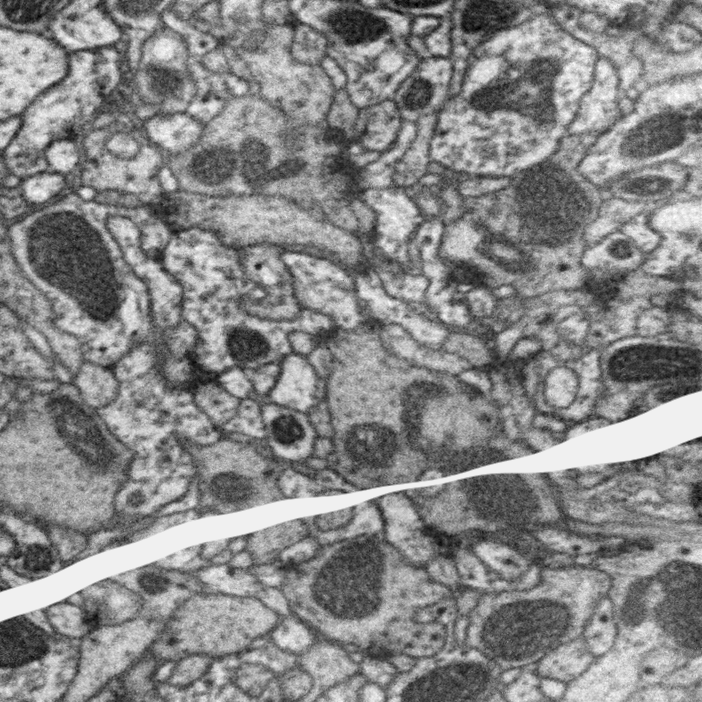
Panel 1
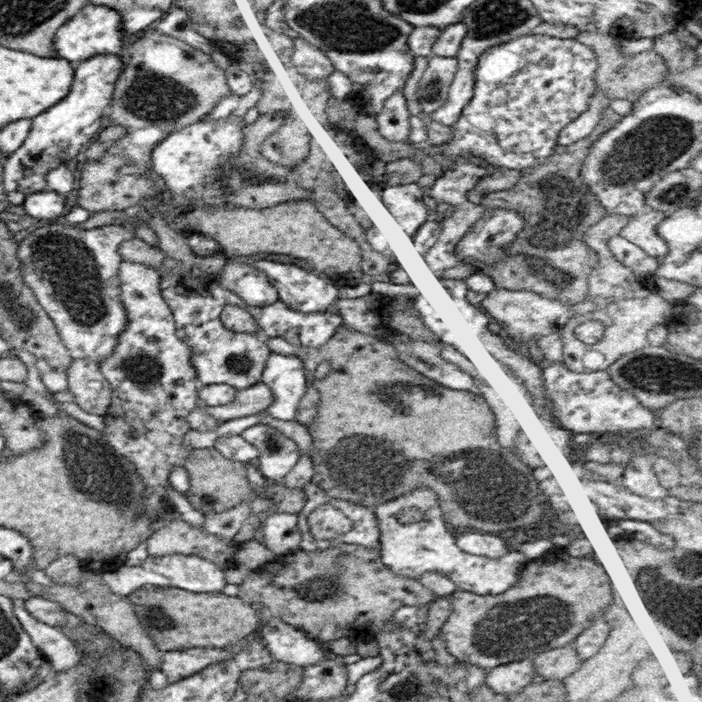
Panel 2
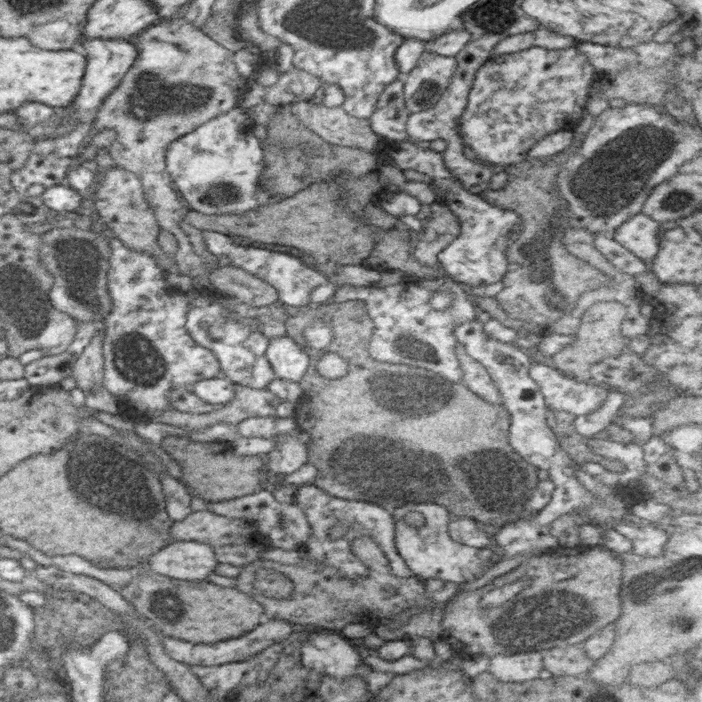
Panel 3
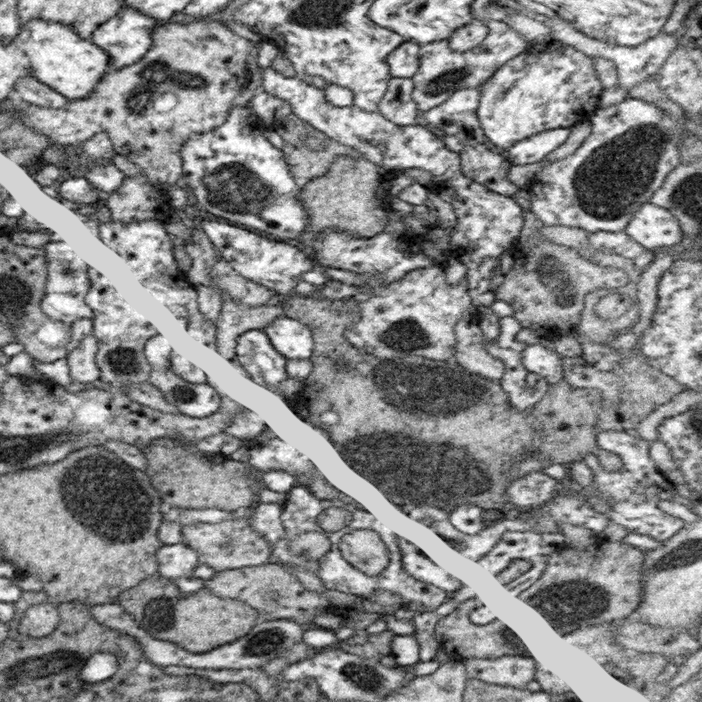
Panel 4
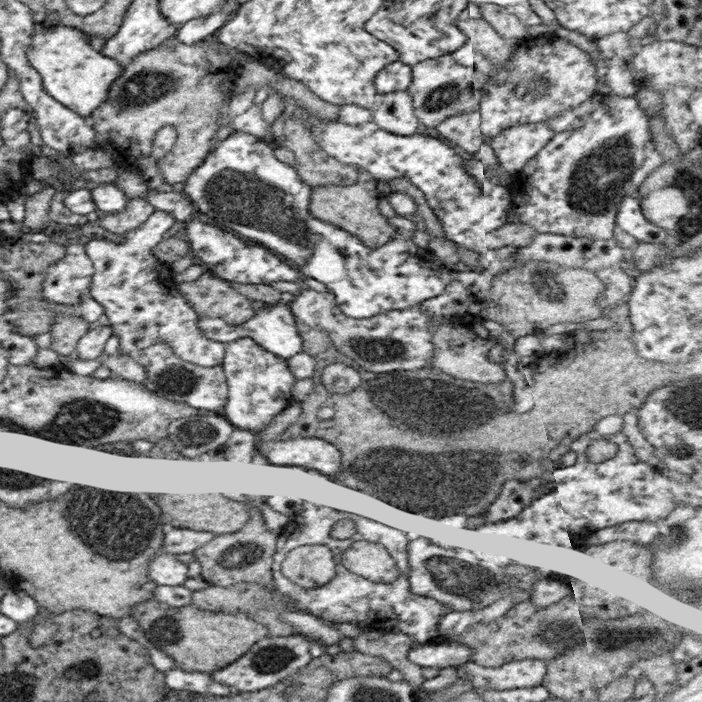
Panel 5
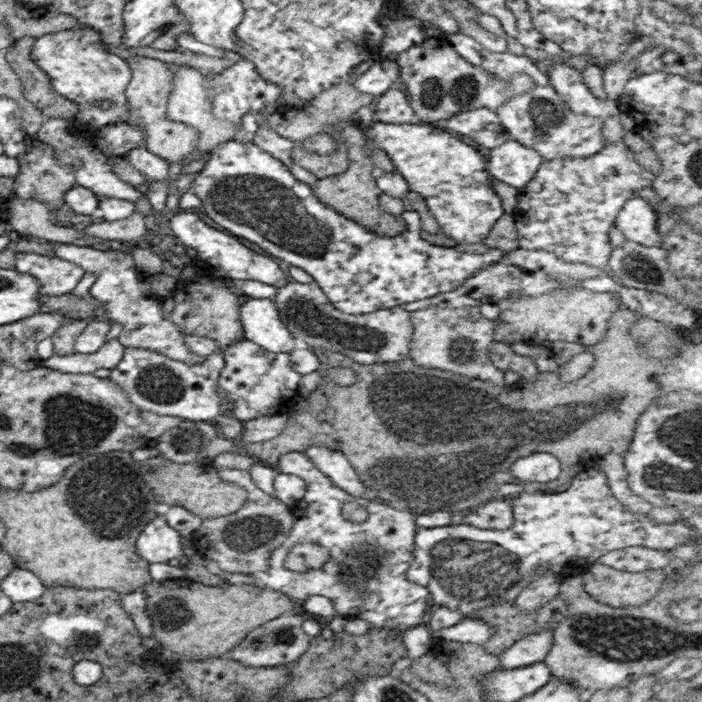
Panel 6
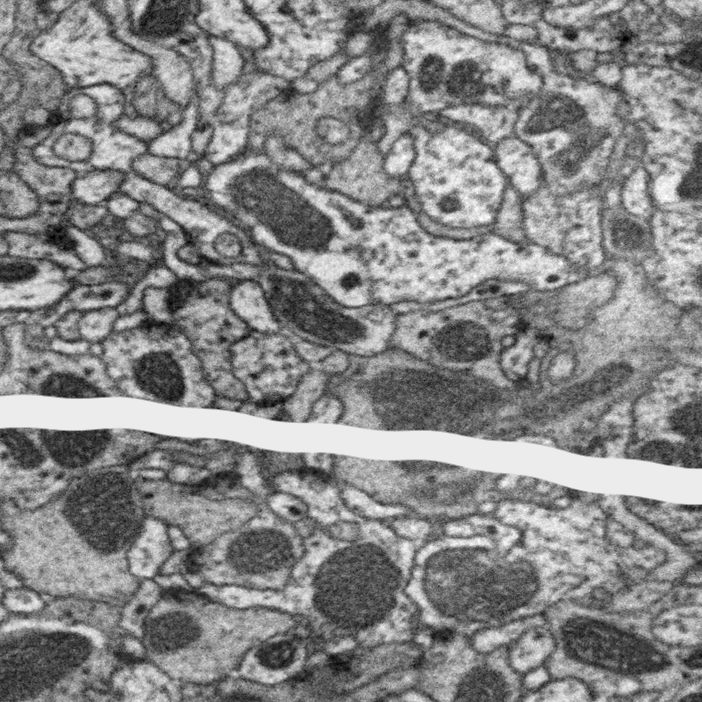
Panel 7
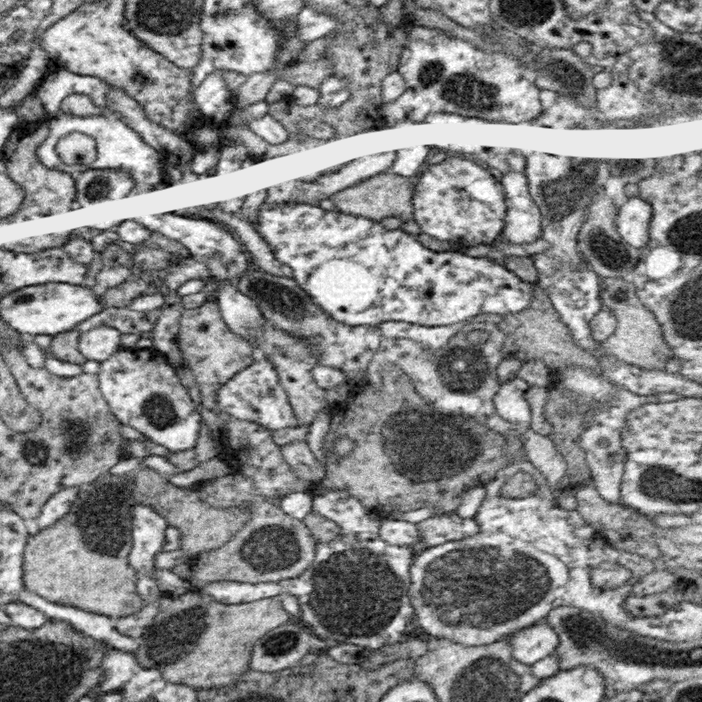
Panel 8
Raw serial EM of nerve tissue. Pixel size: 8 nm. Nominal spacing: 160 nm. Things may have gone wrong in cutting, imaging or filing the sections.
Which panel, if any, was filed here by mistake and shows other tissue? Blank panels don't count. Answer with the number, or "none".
none

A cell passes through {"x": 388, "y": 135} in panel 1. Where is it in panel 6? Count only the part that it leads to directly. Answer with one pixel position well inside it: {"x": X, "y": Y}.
{"x": 392, "y": 108}

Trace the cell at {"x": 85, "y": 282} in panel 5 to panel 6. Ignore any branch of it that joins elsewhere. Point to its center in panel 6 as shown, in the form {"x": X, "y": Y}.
{"x": 57, "y": 277}

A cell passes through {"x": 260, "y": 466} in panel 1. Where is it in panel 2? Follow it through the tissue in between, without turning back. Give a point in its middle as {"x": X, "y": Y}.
{"x": 223, "y": 486}

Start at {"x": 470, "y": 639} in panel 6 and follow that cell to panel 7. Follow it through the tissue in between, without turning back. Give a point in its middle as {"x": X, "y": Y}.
{"x": 485, "y": 641}

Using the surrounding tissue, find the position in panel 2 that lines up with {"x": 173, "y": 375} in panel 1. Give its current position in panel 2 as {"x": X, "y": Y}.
{"x": 169, "y": 389}

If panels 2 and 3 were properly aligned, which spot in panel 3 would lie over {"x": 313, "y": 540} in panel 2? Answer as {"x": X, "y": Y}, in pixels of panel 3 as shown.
{"x": 324, "y": 533}

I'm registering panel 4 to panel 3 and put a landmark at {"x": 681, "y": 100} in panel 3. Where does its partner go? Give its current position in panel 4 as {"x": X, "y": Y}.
{"x": 691, "y": 89}

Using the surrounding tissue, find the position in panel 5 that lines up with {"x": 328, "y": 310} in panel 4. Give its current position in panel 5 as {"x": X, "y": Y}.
{"x": 324, "y": 320}

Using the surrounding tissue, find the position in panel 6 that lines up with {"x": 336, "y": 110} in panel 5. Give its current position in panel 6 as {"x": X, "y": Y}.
{"x": 333, "y": 105}

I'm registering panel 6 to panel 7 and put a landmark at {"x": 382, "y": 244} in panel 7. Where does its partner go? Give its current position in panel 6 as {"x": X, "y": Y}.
{"x": 382, "y": 247}

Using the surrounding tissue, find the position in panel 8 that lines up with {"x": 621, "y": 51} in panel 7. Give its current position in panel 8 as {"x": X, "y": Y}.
{"x": 618, "y": 56}

